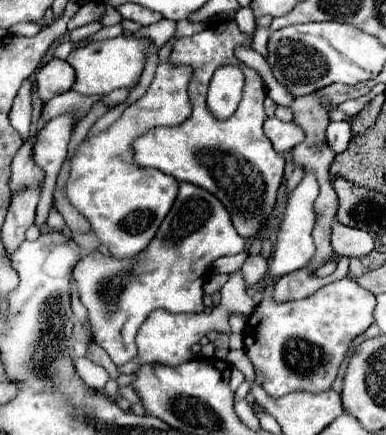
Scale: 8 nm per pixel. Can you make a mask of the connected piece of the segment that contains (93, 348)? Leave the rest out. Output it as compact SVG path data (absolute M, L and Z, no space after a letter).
M90 343L90 347L88 347L88 355L86 355L90 361L94 361L94 363L98 363L98 365L102 365L106 371L108 371L108 375L110 375L110 379L116 379L120 373L118 373L118 367L112 363L112 359L104 353L104 349L100 349L96 343Z

